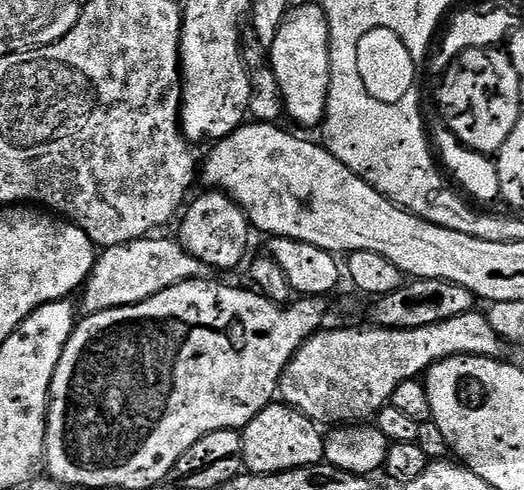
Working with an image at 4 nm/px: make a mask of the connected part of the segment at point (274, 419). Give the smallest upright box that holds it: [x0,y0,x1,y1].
[242,403,325,473]

